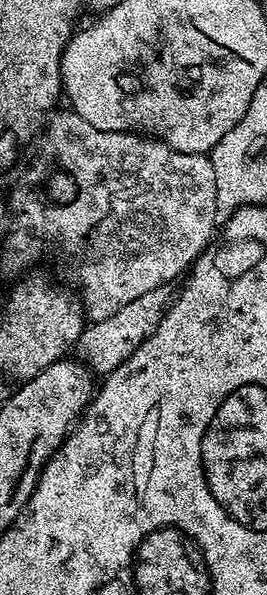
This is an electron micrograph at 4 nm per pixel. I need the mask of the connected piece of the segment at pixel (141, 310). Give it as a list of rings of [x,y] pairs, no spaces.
[[[171,285],[154,288],[143,296],[138,296],[138,300],[130,300],[126,308],[118,308],[114,316],[106,316],[106,320],[85,325],[74,347],[75,357],[83,362],[93,375],[106,376],[114,372],[114,368],[125,362],[162,320],[164,311],[168,309],[174,297],[172,289]]]

